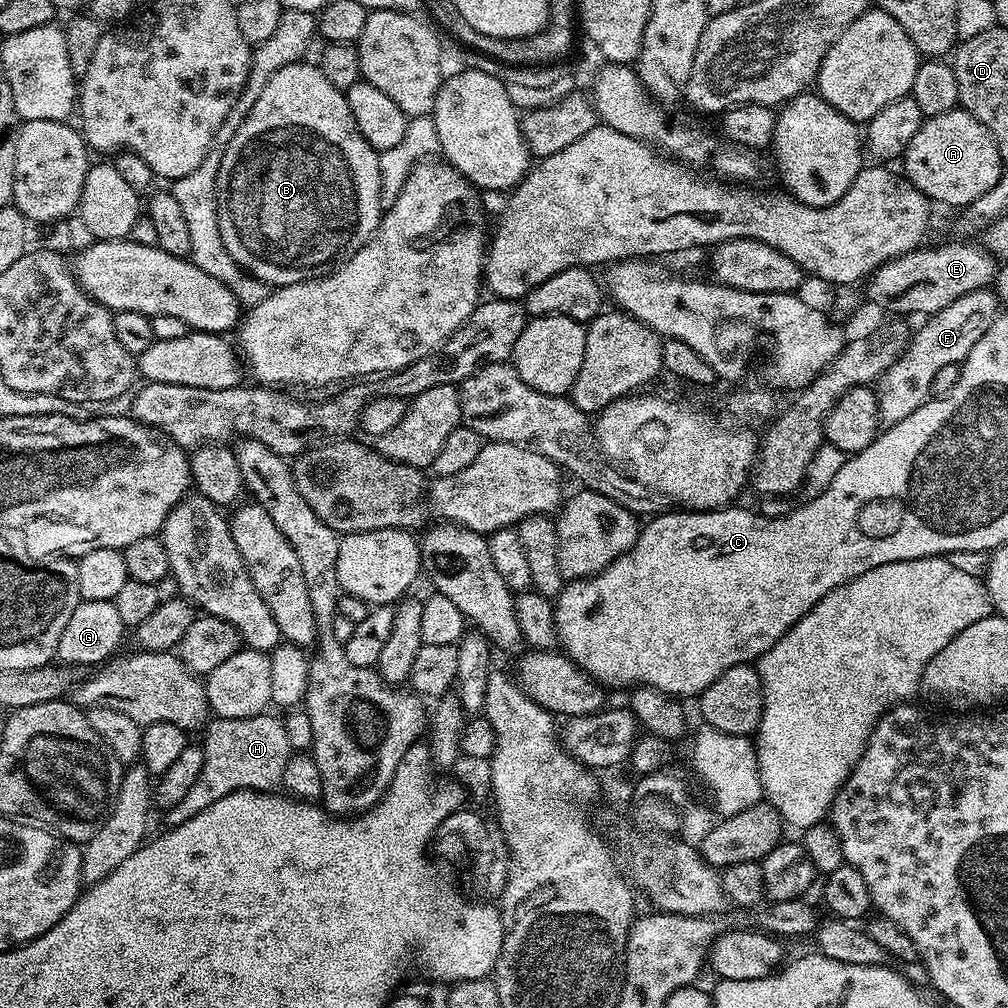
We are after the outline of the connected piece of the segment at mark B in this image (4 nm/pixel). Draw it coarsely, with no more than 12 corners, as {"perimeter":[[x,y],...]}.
{"perimeter":[[315,63],[282,66],[218,170],[269,286],[349,260],[380,153]]}

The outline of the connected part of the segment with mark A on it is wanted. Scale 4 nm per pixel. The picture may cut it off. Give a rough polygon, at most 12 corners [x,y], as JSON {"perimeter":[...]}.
{"perimeter":[[957,106],[925,119],[902,157],[929,201],[964,208],[994,187],[1000,151]]}

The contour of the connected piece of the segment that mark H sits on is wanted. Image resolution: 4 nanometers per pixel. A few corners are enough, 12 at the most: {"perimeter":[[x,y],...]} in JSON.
{"perimeter":[[279,715],[217,716],[175,826],[218,798],[281,787],[294,753]]}

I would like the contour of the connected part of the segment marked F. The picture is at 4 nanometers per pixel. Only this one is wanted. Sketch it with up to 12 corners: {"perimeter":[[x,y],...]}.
{"perimeter":[[991,287],[962,294],[911,333],[875,385],[880,423],[910,418],[942,366],[994,326]]}

